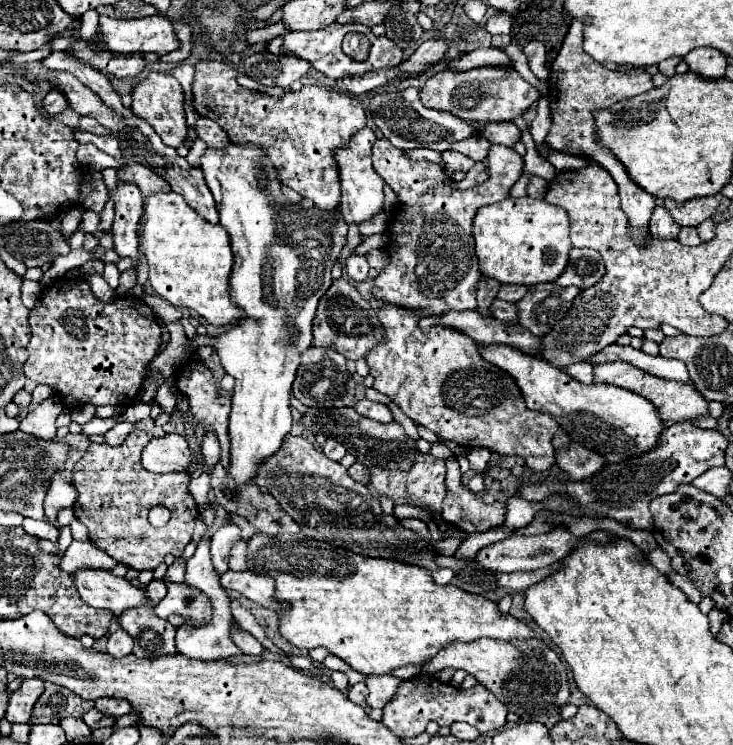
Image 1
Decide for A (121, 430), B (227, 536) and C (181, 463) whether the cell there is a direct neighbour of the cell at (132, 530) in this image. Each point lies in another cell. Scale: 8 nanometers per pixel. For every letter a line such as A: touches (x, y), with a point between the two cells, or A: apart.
A: touches (122, 442)
B: apart
C: touches (153, 471)

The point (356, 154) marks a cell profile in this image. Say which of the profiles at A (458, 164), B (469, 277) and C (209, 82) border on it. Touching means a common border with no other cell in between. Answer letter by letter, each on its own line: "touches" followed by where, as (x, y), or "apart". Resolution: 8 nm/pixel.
A: apart
B: touches (372, 163)
C: touches (336, 164)

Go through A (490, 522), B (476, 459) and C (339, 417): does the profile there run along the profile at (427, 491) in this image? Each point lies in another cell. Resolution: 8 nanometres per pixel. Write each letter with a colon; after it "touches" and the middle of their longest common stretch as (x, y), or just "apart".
A: touches (444, 485)
B: apart
C: touches (397, 469)

